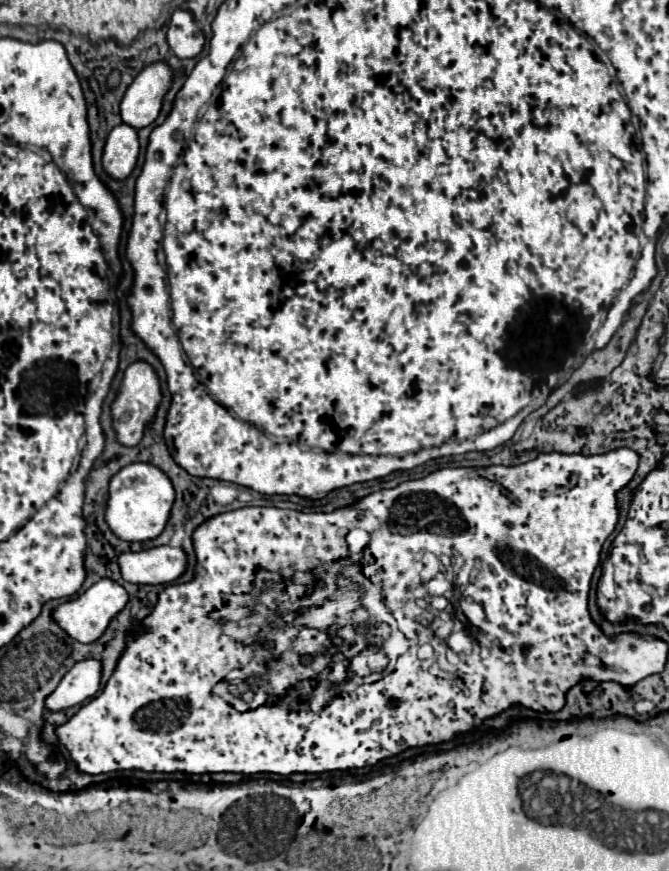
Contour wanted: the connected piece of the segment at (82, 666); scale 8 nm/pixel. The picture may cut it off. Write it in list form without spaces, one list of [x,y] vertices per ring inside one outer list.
[[[84,659],[78,661],[60,681],[56,691],[46,699],[46,707],[52,711],[68,709],[86,699],[92,699],[102,681],[102,661]]]

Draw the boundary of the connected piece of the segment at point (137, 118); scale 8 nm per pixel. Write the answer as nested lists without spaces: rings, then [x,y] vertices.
[[[156,61],[144,67],[124,93],[124,99],[120,103],[122,121],[134,129],[150,125],[158,117],[162,99],[170,87],[172,69],[166,61]]]

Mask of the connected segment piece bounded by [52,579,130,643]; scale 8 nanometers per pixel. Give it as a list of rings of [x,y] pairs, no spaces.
[[[100,579],[98,583],[94,583],[90,589],[86,589],[82,595],[74,597],[72,601],[62,603],[60,607],[56,607],[52,611],[52,617],[58,621],[58,625],[76,641],[80,643],[92,643],[96,639],[100,639],[106,631],[106,627],[110,625],[110,621],[126,607],[128,603],[128,593],[122,585],[118,585],[112,579]]]

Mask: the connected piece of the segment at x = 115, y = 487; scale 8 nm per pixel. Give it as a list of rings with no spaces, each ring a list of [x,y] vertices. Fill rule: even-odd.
[[[130,463],[122,467],[110,481],[110,497],[106,507],[106,523],[124,541],[150,541],[156,539],[168,519],[176,499],[176,491],[168,475],[152,463]]]

